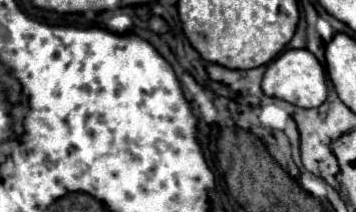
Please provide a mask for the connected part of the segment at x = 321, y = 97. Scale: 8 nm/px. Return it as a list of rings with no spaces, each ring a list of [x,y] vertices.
[[[307,48],[285,50],[273,62],[269,62],[269,66],[263,74],[261,88],[267,96],[281,98],[281,100],[301,106],[301,108],[319,108],[327,98],[327,84],[325,84],[323,66]]]

